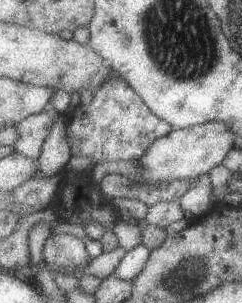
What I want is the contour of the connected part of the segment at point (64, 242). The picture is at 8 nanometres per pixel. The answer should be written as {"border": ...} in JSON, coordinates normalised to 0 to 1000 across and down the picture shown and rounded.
{"border":[[[211,772],[186,799],[182,838],[190,865],[219,891],[281,894],[302,878],[351,868],[368,828],[326,782],[298,772]]]}

